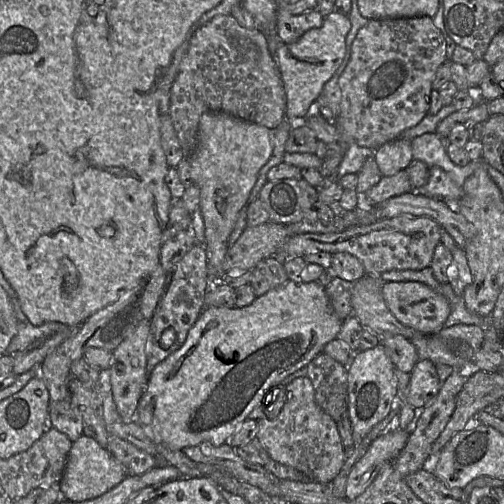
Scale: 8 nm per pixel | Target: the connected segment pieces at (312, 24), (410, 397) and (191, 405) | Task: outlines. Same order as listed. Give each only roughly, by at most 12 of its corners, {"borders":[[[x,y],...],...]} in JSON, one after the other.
{"borders":[[[317,11],[277,12],[277,33],[284,44],[319,28]],[[419,360],[402,399],[421,410],[438,393],[435,364]],[[317,281],[204,307],[134,421],[226,444],[343,320]]]}

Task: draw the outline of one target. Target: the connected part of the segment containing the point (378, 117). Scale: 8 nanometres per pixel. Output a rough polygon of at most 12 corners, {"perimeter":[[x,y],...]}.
{"perimeter":[[429,16],[370,20],[339,79],[340,143],[416,126],[447,60]]}

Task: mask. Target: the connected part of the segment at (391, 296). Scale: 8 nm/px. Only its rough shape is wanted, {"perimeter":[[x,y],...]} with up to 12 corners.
{"perimeter":[[384,282],[397,321],[437,334],[447,298],[423,283]]}

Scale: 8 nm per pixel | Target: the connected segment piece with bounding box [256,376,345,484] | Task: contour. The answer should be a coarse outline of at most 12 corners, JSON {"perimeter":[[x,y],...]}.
{"perimeter":[[306,376],[256,438],[272,460],[330,483],[345,451]]}

